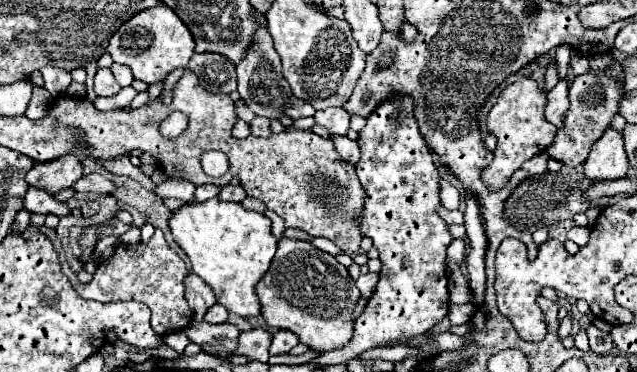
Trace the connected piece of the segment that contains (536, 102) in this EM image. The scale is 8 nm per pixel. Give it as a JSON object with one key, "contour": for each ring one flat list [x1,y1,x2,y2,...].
{"contour":[[521,78,515,84,507,86,497,104,493,106,493,110,489,112,489,120,487,120,487,130,489,134,497,136,497,148,495,148,495,158,493,162,483,170,481,180,489,190,501,190,511,174,529,158,533,158,535,154,545,152,545,148,553,142,557,128,545,118,545,106,547,106,547,96,539,90,537,82,533,78]]}

